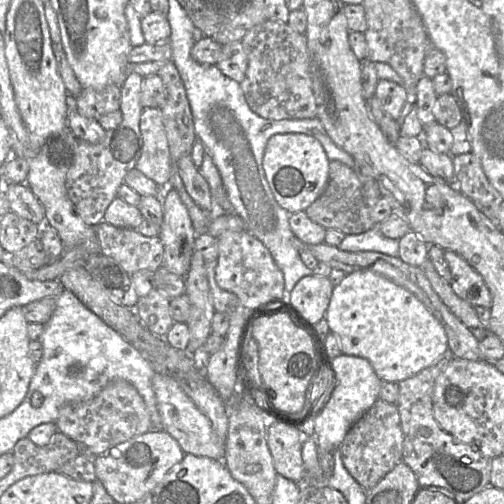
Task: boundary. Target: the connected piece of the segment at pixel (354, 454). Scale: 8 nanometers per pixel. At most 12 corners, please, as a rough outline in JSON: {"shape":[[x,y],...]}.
{"shape":[[377,399],[338,449],[371,490],[403,459],[398,407]]}

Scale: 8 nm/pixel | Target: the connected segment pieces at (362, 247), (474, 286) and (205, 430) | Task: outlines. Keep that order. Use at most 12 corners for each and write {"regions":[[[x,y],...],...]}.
{"regions":[[[378,226],[346,235],[343,251],[375,251],[399,256],[399,239],[384,236]],[[444,251],[455,294],[491,309],[482,276],[454,251]],[[155,373],[161,429],[185,454],[223,461],[225,442],[172,375]]]}

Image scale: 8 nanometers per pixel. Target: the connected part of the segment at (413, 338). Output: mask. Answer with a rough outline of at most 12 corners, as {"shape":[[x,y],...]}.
{"shape":[[372,271],[325,319],[342,354],[400,382],[449,353],[442,324]]}

